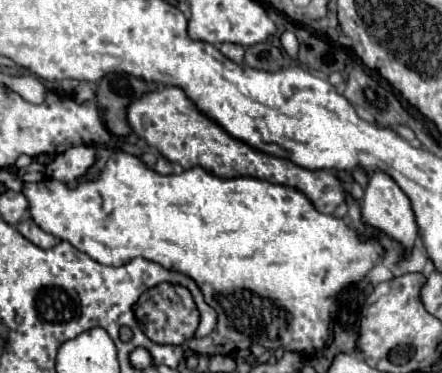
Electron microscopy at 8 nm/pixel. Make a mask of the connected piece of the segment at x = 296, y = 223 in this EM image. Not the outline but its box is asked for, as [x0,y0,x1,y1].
[23,151,385,357]

